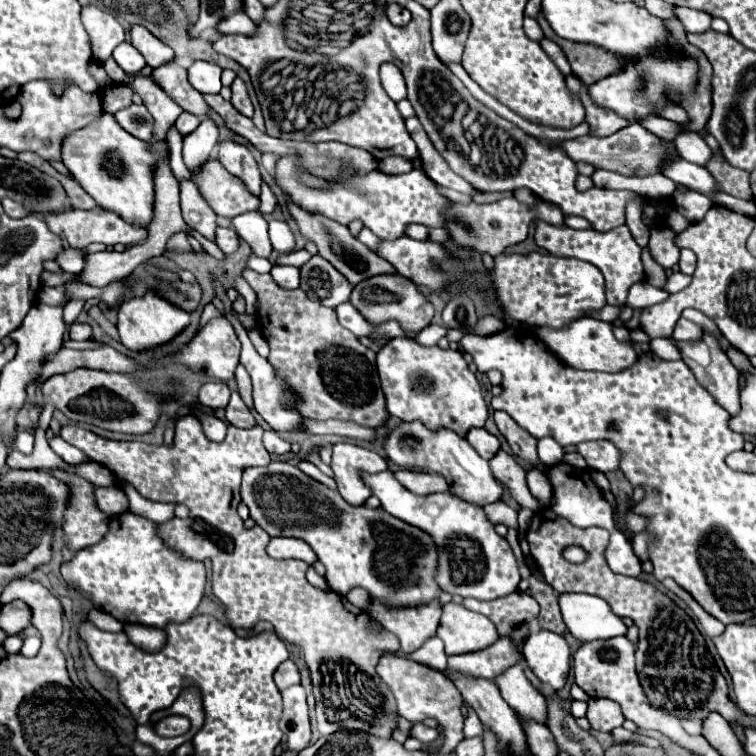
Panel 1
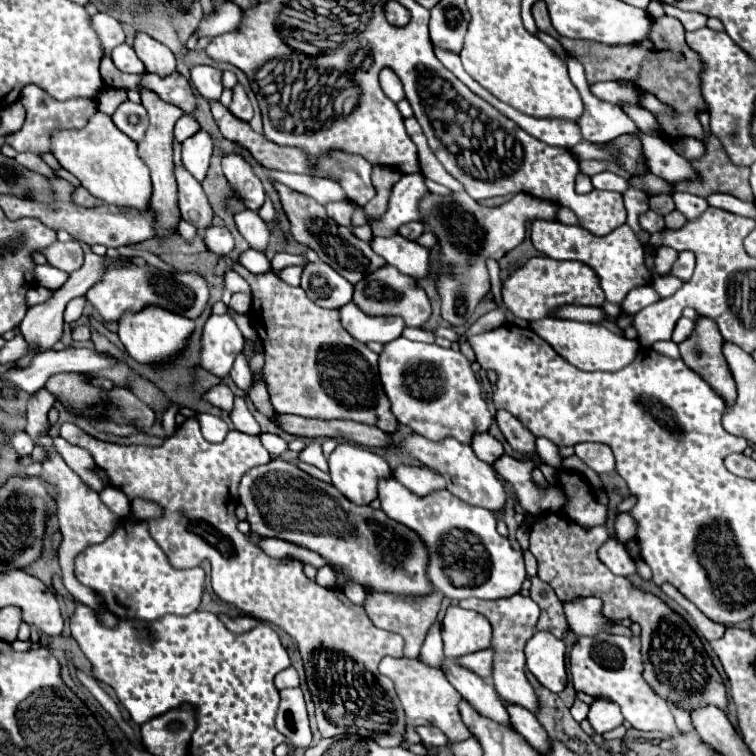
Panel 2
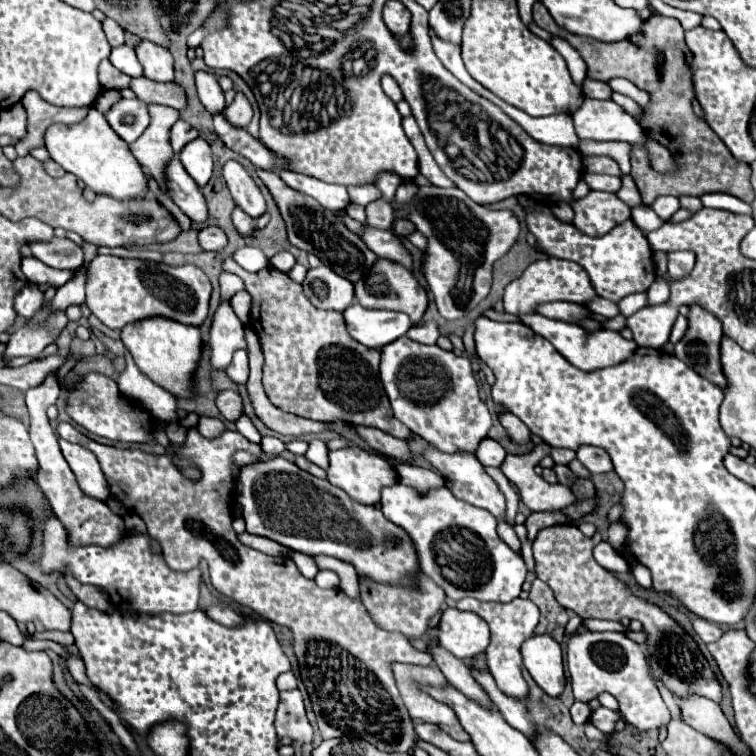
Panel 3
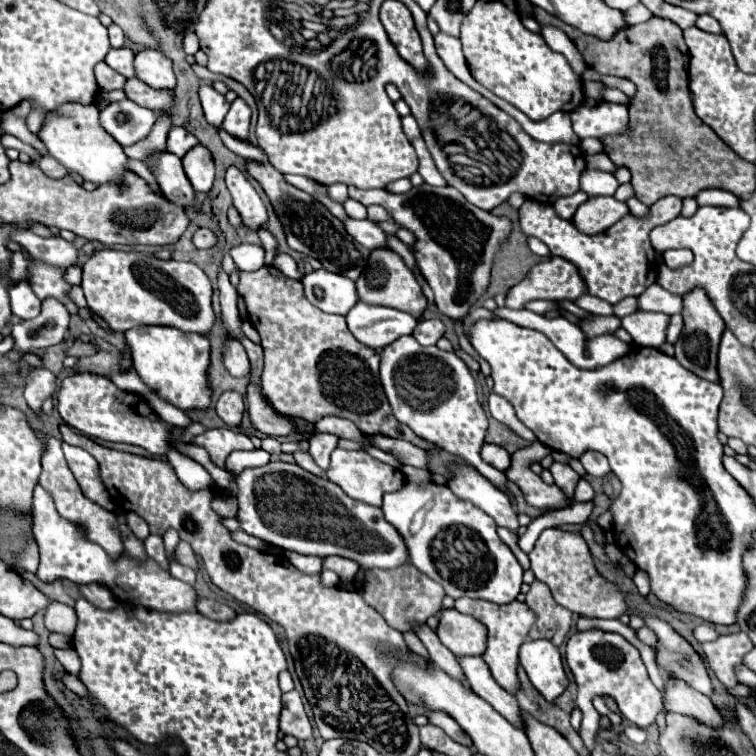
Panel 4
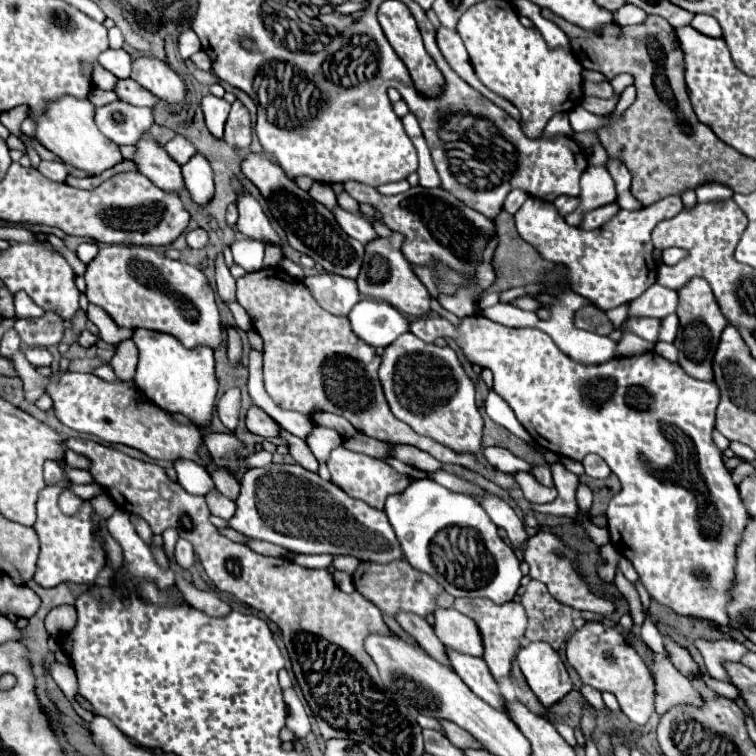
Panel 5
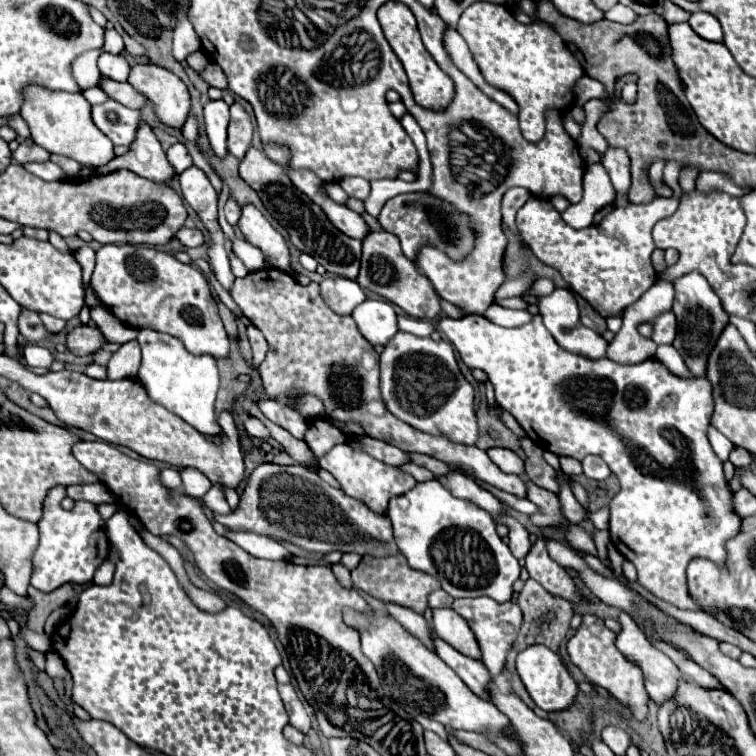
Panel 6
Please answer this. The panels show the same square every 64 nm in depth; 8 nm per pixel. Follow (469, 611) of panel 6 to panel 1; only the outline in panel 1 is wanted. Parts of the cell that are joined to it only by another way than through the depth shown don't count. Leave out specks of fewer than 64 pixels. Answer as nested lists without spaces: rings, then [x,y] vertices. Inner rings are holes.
[[[512,592],[508,596],[502,596],[490,602],[466,598],[462,604],[468,610],[488,616],[492,624],[496,626],[500,638],[514,638],[522,642],[530,636],[528,624],[540,612],[538,602],[530,594],[524,594],[524,592]],[[514,664],[508,668],[508,672],[496,676],[496,686],[500,690],[500,696],[522,716],[532,718],[536,722],[546,720],[546,700],[544,696],[528,682],[524,676],[522,664]]]

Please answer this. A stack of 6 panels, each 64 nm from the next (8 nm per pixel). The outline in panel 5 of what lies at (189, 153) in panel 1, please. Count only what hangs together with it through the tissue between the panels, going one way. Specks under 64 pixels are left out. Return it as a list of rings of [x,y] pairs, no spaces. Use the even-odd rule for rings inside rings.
[[[194,154],[192,160],[182,166],[182,180],[194,204],[206,206],[214,198],[214,174],[204,156]]]

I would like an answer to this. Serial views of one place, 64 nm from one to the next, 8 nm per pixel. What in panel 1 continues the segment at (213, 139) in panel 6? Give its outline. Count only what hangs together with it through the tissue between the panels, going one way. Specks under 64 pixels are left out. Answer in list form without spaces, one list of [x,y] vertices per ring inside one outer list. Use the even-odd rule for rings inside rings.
[[[194,62],[190,68],[188,68],[188,78],[190,78],[190,84],[202,92],[202,94],[218,94],[222,84],[220,84],[220,74],[222,74],[222,68],[212,64],[212,62]]]

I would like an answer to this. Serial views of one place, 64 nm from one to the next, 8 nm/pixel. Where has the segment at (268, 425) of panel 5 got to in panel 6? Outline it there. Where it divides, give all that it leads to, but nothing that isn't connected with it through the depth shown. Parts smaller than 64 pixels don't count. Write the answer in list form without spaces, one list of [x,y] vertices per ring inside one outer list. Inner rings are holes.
[[[246,418],[244,420],[244,428],[254,438],[262,438],[262,440],[268,438],[268,430],[266,430],[266,426],[258,418]]]

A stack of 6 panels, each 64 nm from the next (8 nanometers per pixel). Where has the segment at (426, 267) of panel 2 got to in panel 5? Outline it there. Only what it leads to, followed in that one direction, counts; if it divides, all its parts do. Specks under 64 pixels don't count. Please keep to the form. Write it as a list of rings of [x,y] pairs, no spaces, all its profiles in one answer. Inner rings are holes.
[[[336,206],[336,208],[334,208],[334,218],[336,218],[336,222],[340,224],[340,228],[342,228],[348,236],[360,240],[362,244],[368,244],[370,240],[376,238],[376,232],[374,232],[370,220],[364,218],[364,216],[360,216],[360,214],[352,214],[352,212],[348,212],[348,210]]]

